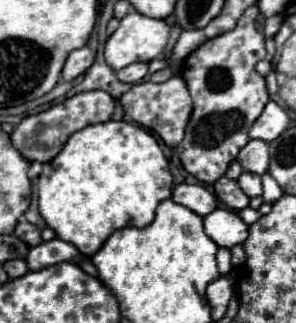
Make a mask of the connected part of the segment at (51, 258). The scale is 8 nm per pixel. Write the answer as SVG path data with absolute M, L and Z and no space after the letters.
M54 237L52 241L46 241L46 243L32 247L26 261L28 261L30 271L40 271L40 269L58 265L58 263L64 263L64 261L80 263L82 259L86 259L86 257L72 243L66 243L58 237Z

